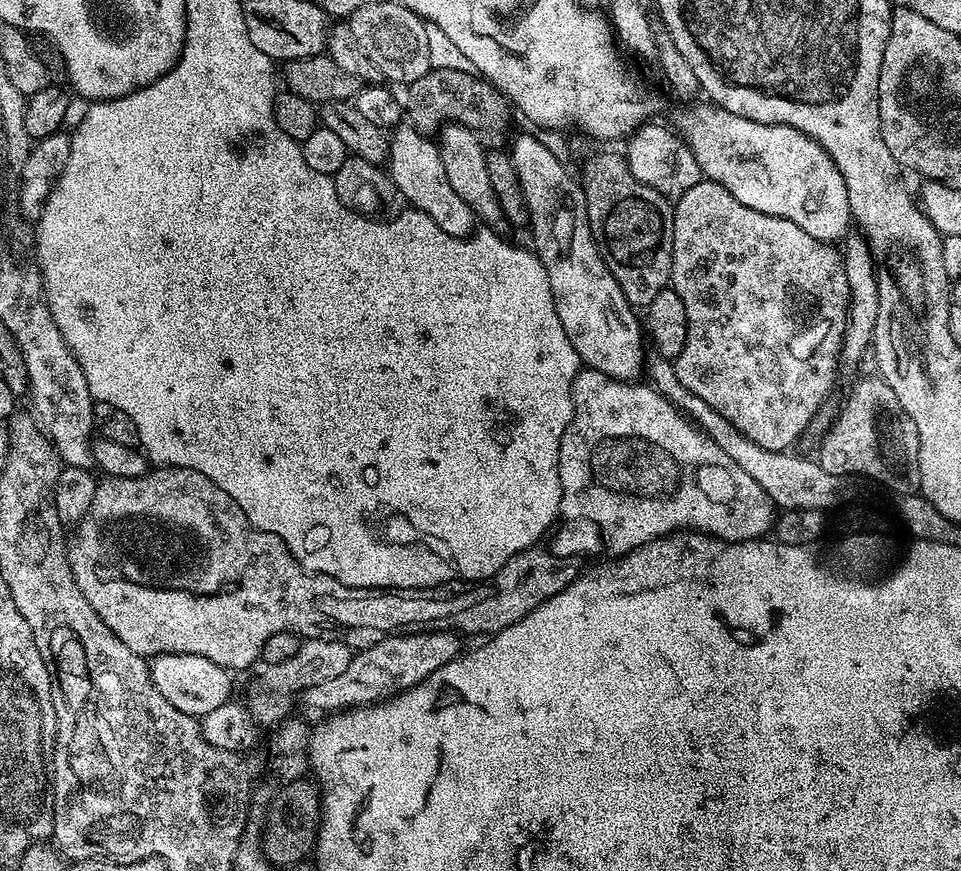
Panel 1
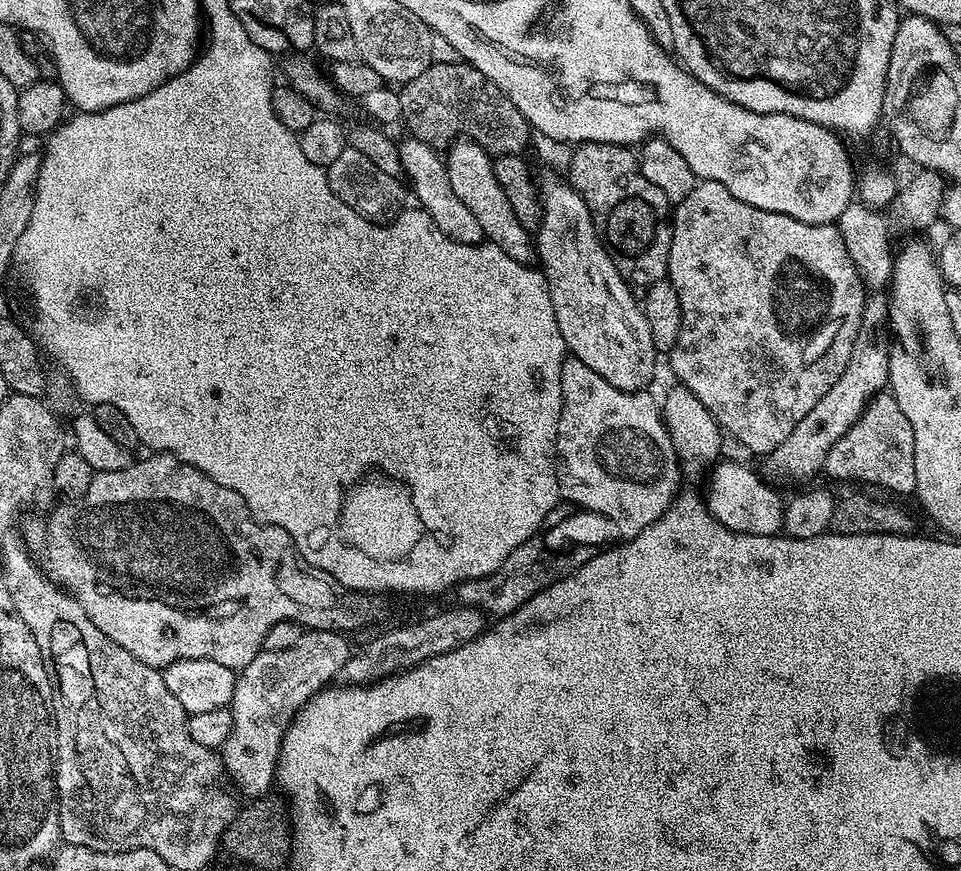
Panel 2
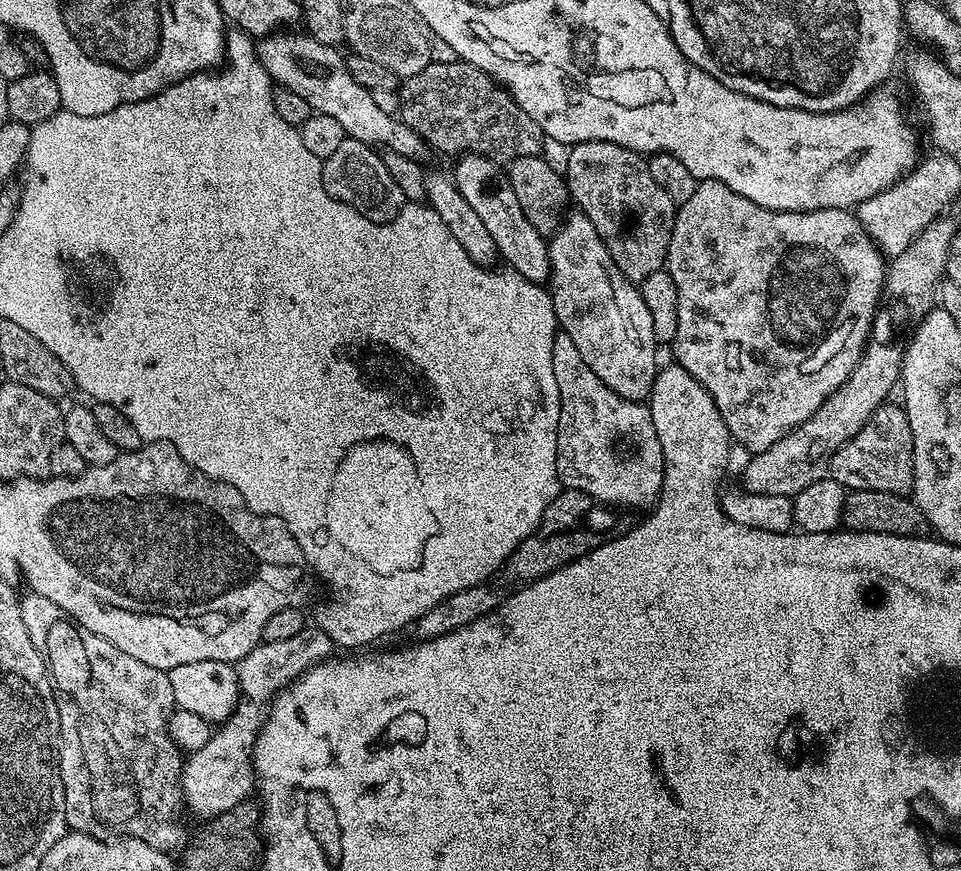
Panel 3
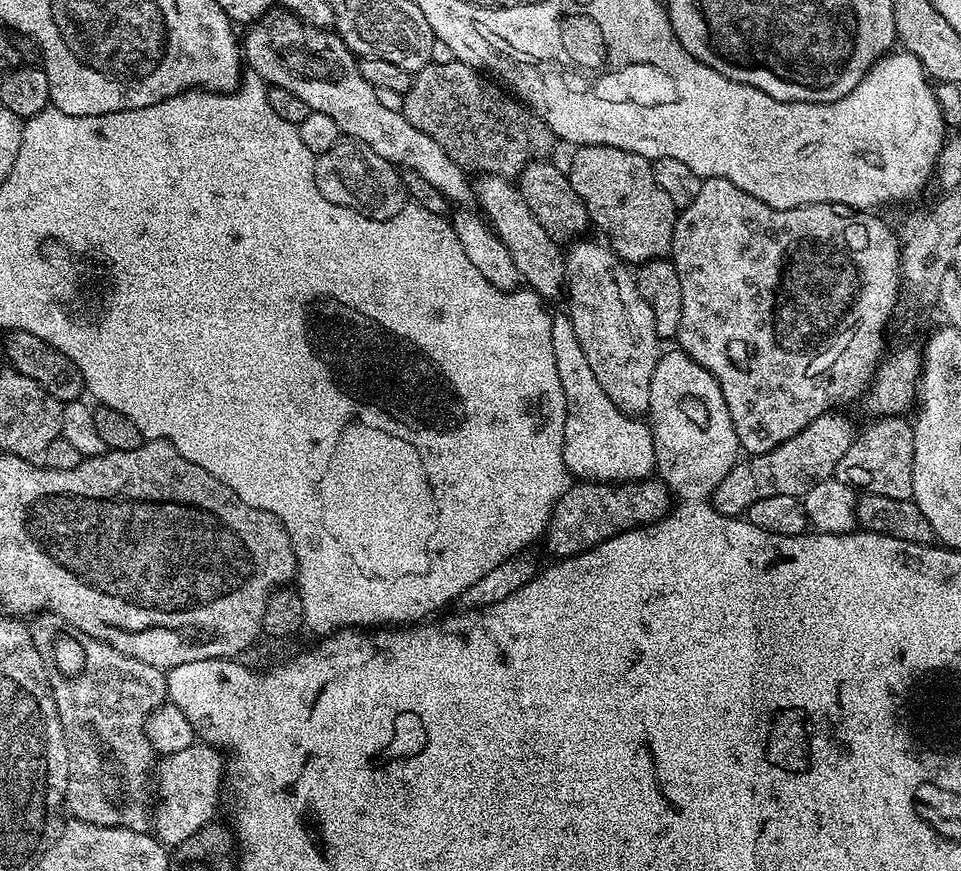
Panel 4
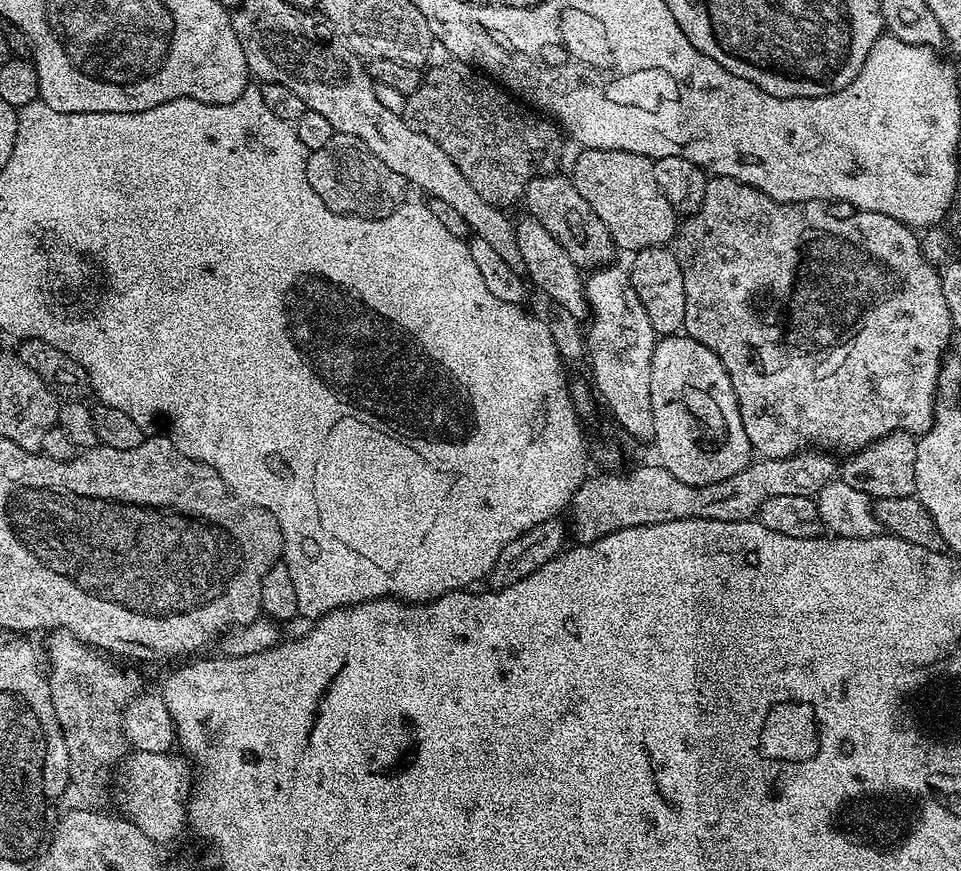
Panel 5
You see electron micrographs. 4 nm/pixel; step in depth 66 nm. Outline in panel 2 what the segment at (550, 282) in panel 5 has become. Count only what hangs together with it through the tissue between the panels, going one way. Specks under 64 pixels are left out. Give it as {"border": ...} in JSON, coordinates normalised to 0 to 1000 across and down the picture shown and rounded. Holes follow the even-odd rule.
{"border":[[[480,158],[467,165],[464,171],[464,187],[468,200],[468,215],[472,223],[485,232],[487,240],[497,250],[502,258],[504,276],[509,280],[518,282],[535,296],[535,301],[554,303],[556,299],[556,271],[535,250],[535,241],[527,228],[522,214],[518,211],[518,204],[514,201],[513,180],[502,169],[494,165],[492,161]]]}

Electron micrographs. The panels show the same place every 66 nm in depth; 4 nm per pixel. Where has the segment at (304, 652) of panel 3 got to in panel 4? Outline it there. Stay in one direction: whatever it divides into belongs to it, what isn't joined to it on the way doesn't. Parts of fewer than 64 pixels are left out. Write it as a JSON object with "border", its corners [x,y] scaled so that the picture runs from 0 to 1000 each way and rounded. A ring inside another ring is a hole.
{"border":[[[205,852],[170,869],[160,882],[160,909],[164,917],[158,930],[157,954],[172,971],[194,967],[198,958],[222,945],[229,923],[229,904],[235,900],[235,873],[230,860]]]}

